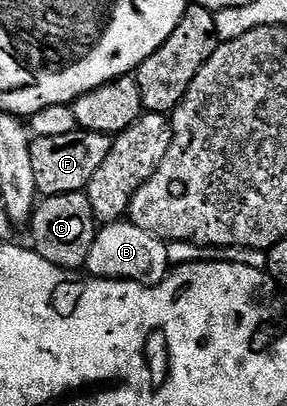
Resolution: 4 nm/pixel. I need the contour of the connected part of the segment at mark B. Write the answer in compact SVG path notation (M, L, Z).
M129 221L108 223L97 228L92 249L88 249L85 270L95 279L127 279L153 287L162 282L171 270L168 246L152 233Z

